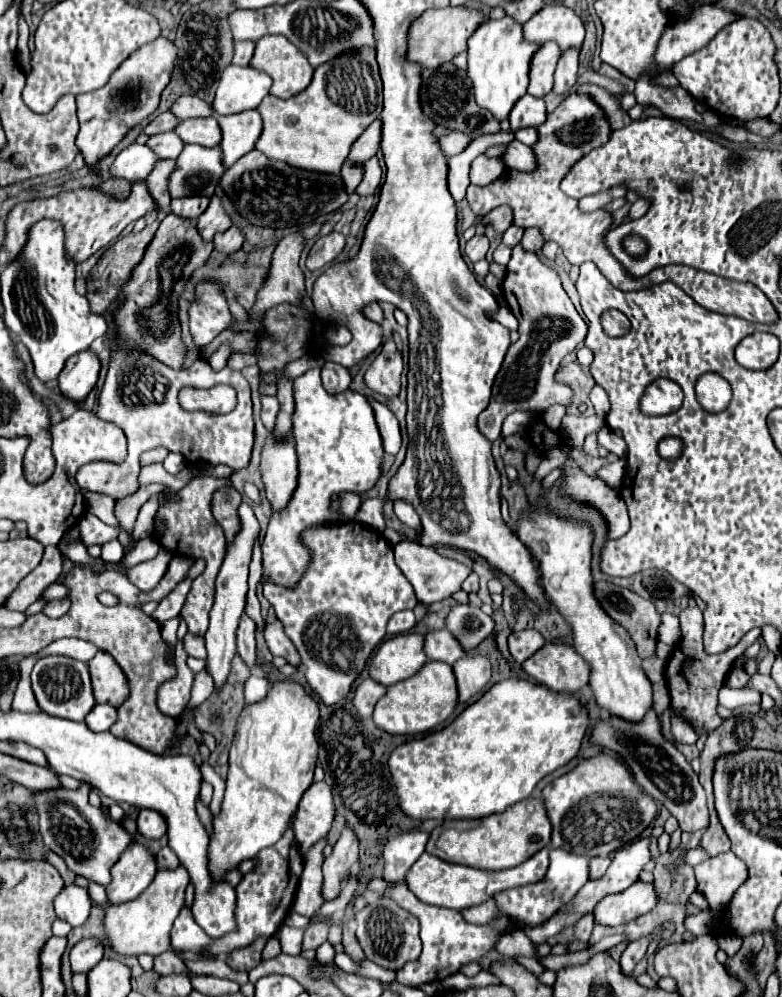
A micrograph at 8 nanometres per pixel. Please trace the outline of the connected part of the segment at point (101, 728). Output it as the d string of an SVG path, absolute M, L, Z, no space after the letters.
M97 704L89 712L89 718L85 718L85 722L93 732L105 732L117 722L117 708L109 704Z

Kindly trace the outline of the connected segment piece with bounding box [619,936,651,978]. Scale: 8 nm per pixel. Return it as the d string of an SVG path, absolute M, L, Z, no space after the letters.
M643 936L643 938L639 938L637 942L631 942L631 944L625 948L625 952L623 952L621 960L619 960L623 976L627 976L627 978L629 978L629 976L633 974L635 964L645 956L645 950L647 950L649 940L651 940L651 936Z

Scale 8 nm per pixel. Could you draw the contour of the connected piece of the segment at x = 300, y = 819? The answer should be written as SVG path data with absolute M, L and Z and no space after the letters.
M313 782L313 786L301 798L293 822L295 840L303 860L311 850L311 846L327 836L333 816L335 816L335 804L333 804L333 794L329 790L329 784Z

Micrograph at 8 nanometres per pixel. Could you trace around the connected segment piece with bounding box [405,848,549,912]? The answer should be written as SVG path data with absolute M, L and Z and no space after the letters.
M547 848L539 850L527 862L523 862L515 868L507 868L507 870L481 870L481 868L469 868L469 866L461 866L461 864L449 864L449 862L425 852L411 866L405 882L407 882L409 890L413 890L413 894L421 902L461 912L465 908L477 906L479 902L485 902L485 900L493 898L495 894L499 894L503 890L525 886L525 884L535 884L535 882L543 880L545 872L547 872L547 866L549 866L549 850Z

